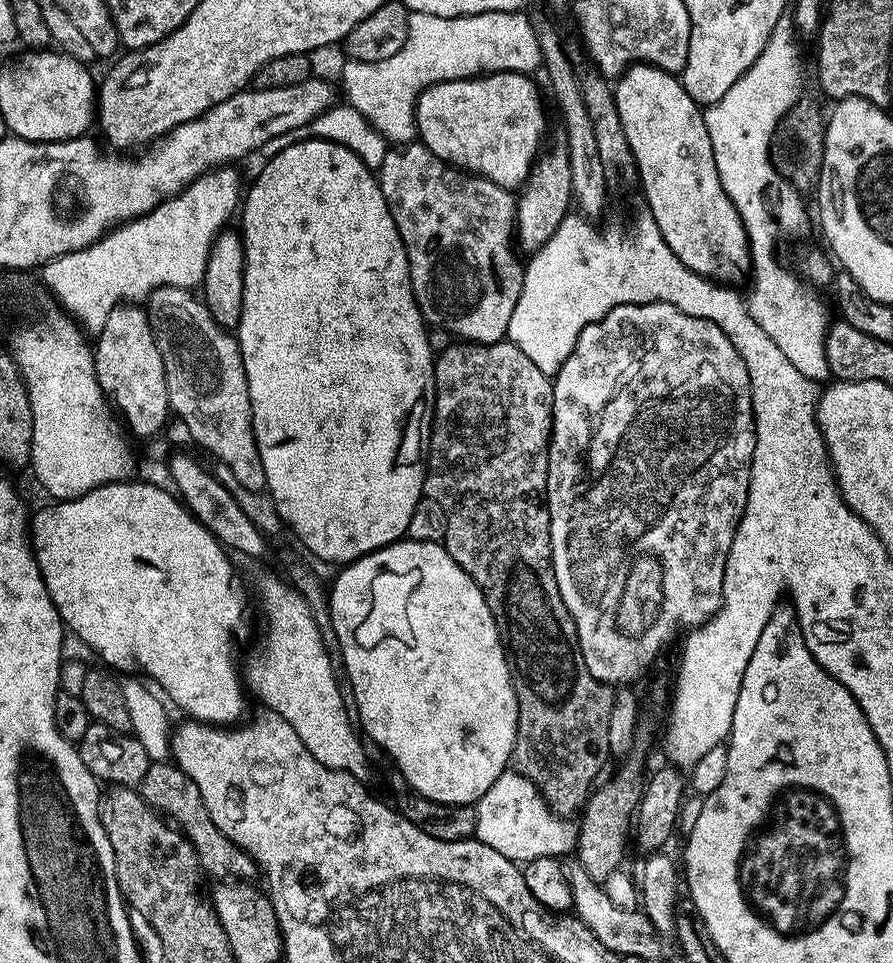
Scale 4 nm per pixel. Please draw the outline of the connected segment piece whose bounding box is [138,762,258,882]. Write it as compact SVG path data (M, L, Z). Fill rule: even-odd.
M152 762L149 766L149 769L146 770L145 777L142 778L140 784L138 785L138 791L140 793L140 797L142 797L150 807L155 808L157 812L160 813L161 816L167 818L179 831L183 832L184 837L187 838L190 843L194 846L194 850L196 851L197 856L200 857L200 867L203 869L205 873L208 872L212 876L217 876L215 879L220 882L227 881L229 878L239 878L241 881L248 882L253 878L252 875L257 875L258 865L255 860L252 859L251 855L247 852L243 852L241 848L237 846L234 842L230 842L230 838L226 838L222 834L222 830L218 830L218 826L214 826L214 818L210 818L210 810L206 810L206 802L202 802L202 794L198 794L198 786L194 786L194 782L190 777L187 776L185 772L183 772L180 768L177 768L175 763L172 762Z

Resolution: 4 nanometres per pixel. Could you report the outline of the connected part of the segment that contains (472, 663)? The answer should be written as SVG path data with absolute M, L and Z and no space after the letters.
M405 538L388 544L369 556L353 560L351 564L339 569L340 577L330 584L331 610L334 630L341 642L342 655L345 659L345 674L353 684L354 702L357 703L358 724L363 735L373 740L390 759L393 760L395 771L401 772L406 778L409 789L425 800L442 802L443 804L475 805L498 782L498 778L509 767L515 750L516 731L518 730L518 702L516 691L512 685L512 672L508 668L508 658L504 655L504 643L500 640L500 631L490 614L490 606L486 606L486 598L482 590L450 558L443 543L432 540L412 540Z

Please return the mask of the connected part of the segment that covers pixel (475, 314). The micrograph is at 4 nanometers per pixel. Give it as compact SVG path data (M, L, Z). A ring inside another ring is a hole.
M419 142L392 146L387 149L382 158L378 169L378 179L380 189L388 203L390 214L396 223L398 234L404 243L404 249L408 255L408 269L410 270L410 282L412 283L412 293L416 299L416 305L419 306L425 321L429 325L437 324L440 328L445 328L448 332L453 332L456 338L464 342L474 344L499 344L508 335L510 326L510 314L514 314L514 306L518 302L518 294L522 290L522 279L516 278L513 284L503 284L502 281L507 278L508 271L512 268L512 244L514 248L514 221L516 218L517 197L507 188L499 188L492 180L484 176L477 176L473 173L463 171L446 163L445 160L439 160L429 148L425 148Z

